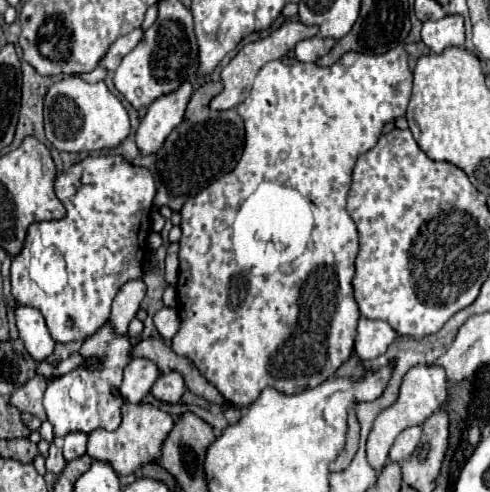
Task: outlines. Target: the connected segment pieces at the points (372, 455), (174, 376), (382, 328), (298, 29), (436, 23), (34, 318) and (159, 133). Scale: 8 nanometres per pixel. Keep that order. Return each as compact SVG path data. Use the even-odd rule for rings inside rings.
M423 366L423 368L411 368L411 372L405 374L399 398L393 406L383 410L375 418L375 428L371 430L371 436L367 440L367 460L369 464L379 472L385 466L385 460L389 456L389 448L393 446L395 438L409 426L421 426L429 416L433 416L437 410L443 408L447 402L447 376L441 366Z
M169 372L169 374L161 374L159 380L153 384L151 394L167 404L177 404L181 400L185 392L185 382L183 376L177 372Z
M361 318L355 338L355 354L361 360L375 360L385 354L389 344L395 340L395 330L383 320Z
M287 20L281 28L277 28L277 30L275 30L273 34L269 34L267 38L243 46L243 48L237 52L237 56L221 70L223 92L217 94L217 96L211 100L209 108L211 108L211 110L229 110L229 108L235 108L237 104L241 104L241 102L249 96L249 90L251 90L251 86L253 86L253 80L255 80L257 72L259 72L267 62L279 60L281 56L285 56L287 52L291 52L299 40L313 38L313 36L317 36L317 32L319 32L319 28L315 28L315 26L305 26L305 24L299 22L299 20Z
M445 16L441 20L427 20L423 22L421 36L423 36L423 42L435 54L441 54L445 48L451 48L451 46L463 46L465 44L463 18Z
M17 306L15 318L17 318L19 336L21 336L23 344L25 344L25 350L37 362L47 360L53 354L55 342L51 340L51 334L47 332L47 326L45 326L45 320L43 320L41 312L35 310L35 308Z
M187 82L177 92L157 98L149 106L147 116L141 120L141 126L135 132L135 142L143 156L149 156L163 146L171 130L183 120L189 98L191 98L191 84Z

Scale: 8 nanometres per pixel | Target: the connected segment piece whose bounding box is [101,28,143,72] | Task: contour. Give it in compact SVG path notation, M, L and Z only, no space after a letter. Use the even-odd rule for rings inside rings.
M135 28L133 32L129 32L129 34L125 34L125 36L121 36L115 44L111 44L111 48L109 48L109 52L107 52L107 56L103 58L103 68L107 68L109 72L113 72L119 64L121 64L121 60L123 60L123 56L125 54L129 54L137 44L139 44L139 40L143 38L143 30L141 28Z

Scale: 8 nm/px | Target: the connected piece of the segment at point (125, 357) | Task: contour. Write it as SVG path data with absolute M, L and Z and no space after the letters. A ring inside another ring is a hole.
M103 324L93 336L89 336L83 346L79 348L79 354L85 358L97 358L97 368L79 366L65 376L53 380L47 384L45 390L45 410L47 418L53 424L55 436L65 436L69 432L85 432L91 434L97 428L103 430L115 430L121 424L121 406L123 398L119 394L119 386L123 380L123 368L131 360L131 340L129 336L119 336L111 328L111 324Z

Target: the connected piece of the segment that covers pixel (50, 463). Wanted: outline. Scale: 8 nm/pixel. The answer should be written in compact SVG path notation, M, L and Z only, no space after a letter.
M51 442L51 450L49 450L49 456L47 456L47 470L57 476L57 474L63 472L65 464L67 464L67 460L63 458L61 448L57 448L57 446Z

